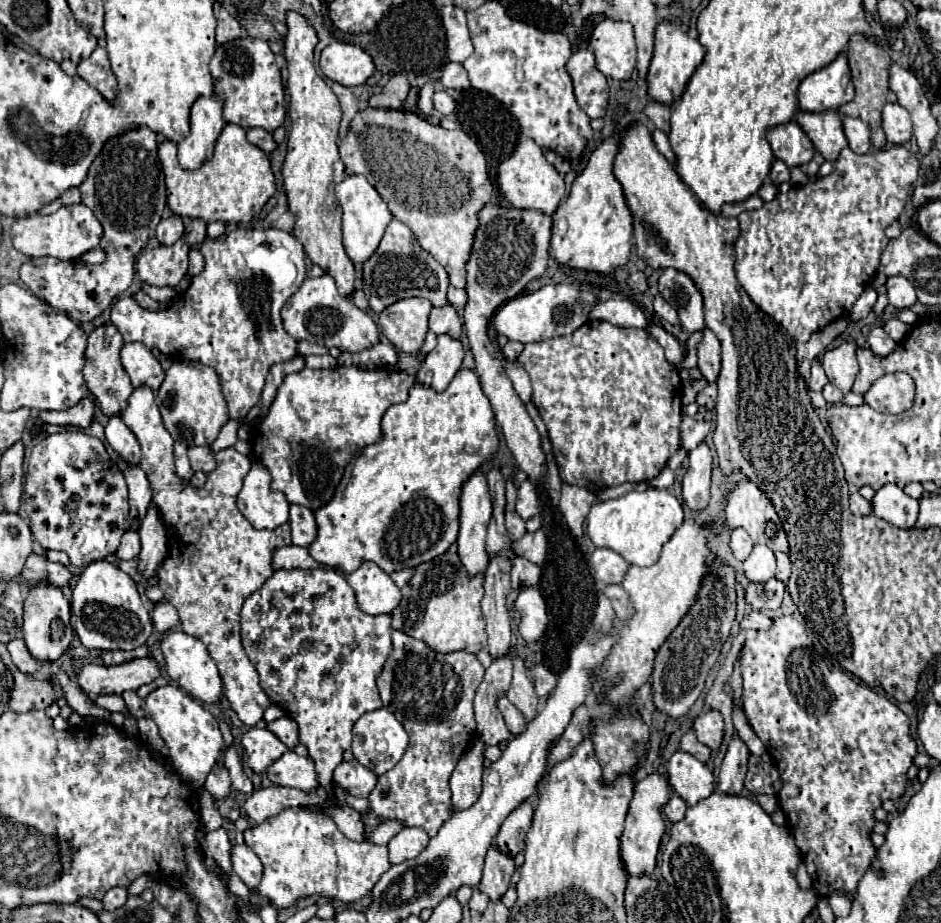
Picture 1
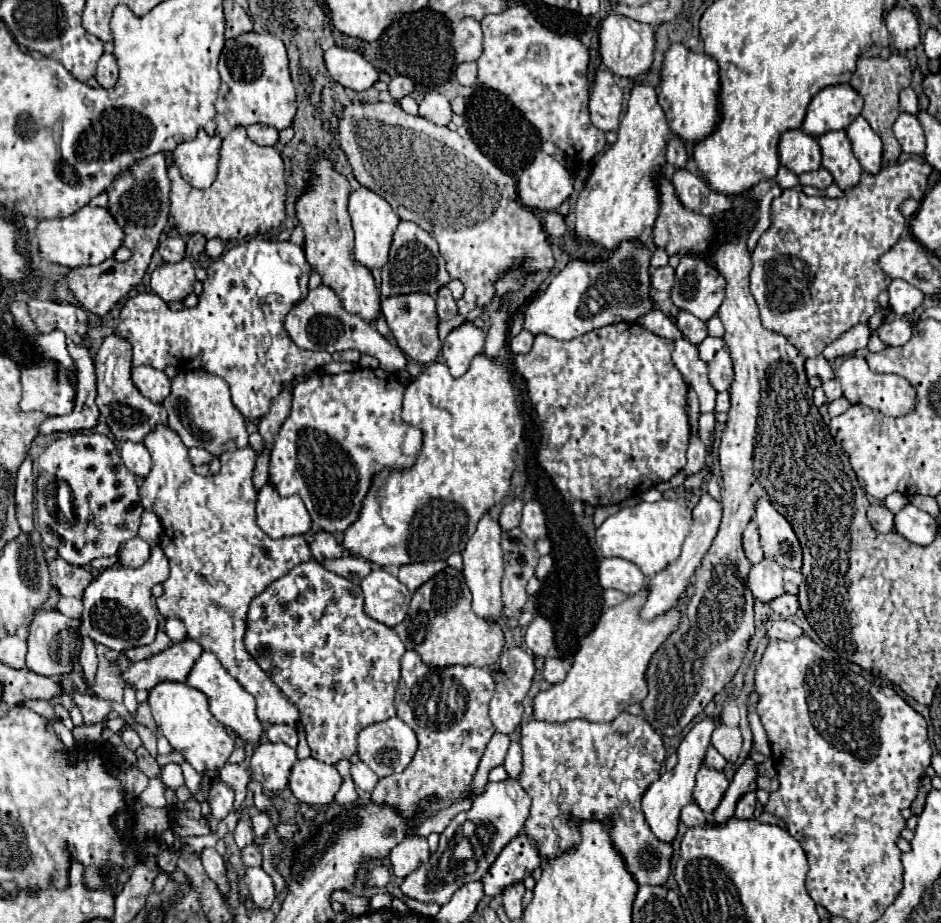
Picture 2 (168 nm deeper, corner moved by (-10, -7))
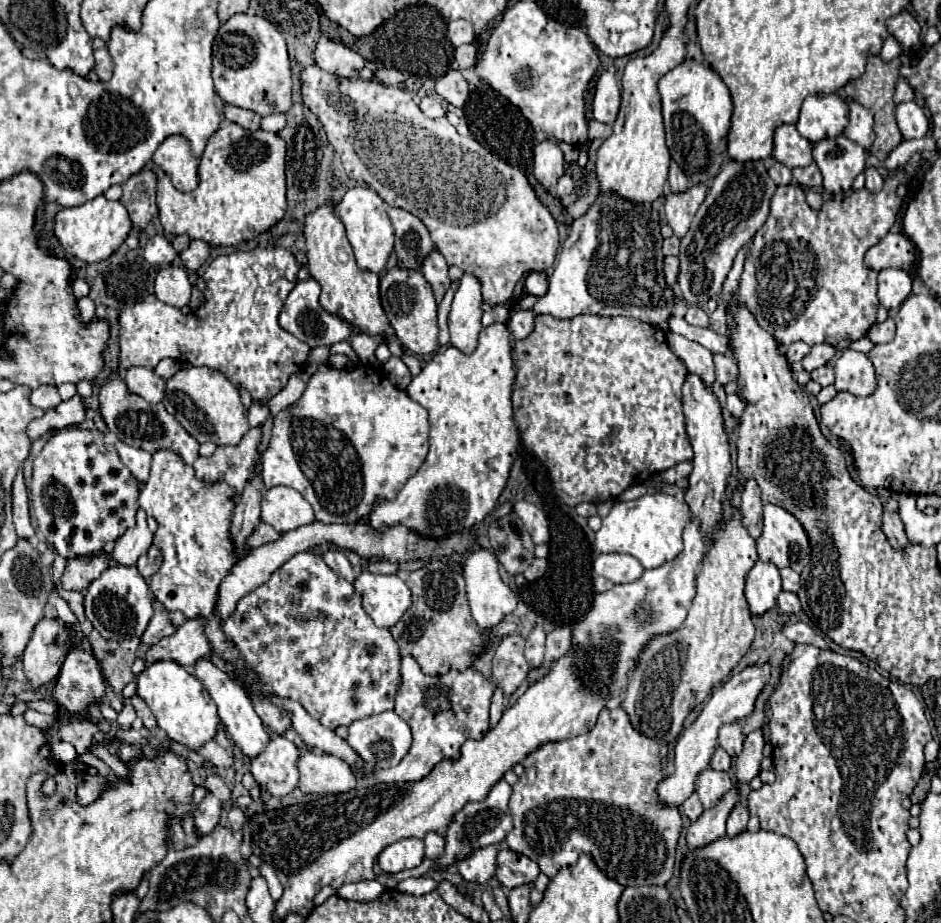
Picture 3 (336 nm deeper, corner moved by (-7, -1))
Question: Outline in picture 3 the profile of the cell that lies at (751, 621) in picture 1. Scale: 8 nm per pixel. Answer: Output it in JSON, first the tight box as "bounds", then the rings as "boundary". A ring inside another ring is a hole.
{"bounds":[781,622,827,648],"boundary":[[[787,622],[787,624],[781,626],[781,632],[791,642],[797,642],[797,644],[813,644],[813,646],[819,646],[819,648],[827,648],[825,640],[821,636],[817,636],[805,622]]]}

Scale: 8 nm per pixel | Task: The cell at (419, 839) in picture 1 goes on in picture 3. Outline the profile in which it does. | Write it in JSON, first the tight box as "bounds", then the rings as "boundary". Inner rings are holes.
{"bounds":[377,838,425,874],"boundary":[[[405,838],[405,840],[399,840],[399,842],[387,846],[379,854],[377,862],[383,872],[397,874],[401,870],[417,868],[423,862],[423,858],[425,858],[423,856],[423,842],[417,838]]]}

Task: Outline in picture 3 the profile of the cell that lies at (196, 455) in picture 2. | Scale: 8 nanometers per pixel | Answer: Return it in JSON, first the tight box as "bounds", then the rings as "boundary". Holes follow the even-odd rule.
{"bounds":[99,370,199,464],"boundary":[[[111,370],[107,384],[99,392],[99,410],[101,410],[101,416],[107,424],[107,428],[129,446],[143,448],[147,452],[169,448],[169,450],[175,450],[177,454],[181,454],[181,458],[187,464],[193,464],[195,458],[199,456],[199,442],[191,434],[187,434],[187,430],[183,430],[183,426],[179,426],[179,422],[171,414],[167,414],[165,406],[161,402],[149,404],[141,396],[129,392],[125,380],[121,378],[121,374],[117,370]]]}

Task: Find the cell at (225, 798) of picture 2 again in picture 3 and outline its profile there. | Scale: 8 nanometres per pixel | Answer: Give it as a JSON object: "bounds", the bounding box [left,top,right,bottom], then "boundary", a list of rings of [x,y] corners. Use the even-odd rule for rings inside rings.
{"bounds":[195,792,223,834],"boundary":[[[209,792],[195,810],[195,826],[199,834],[211,834],[211,830],[219,824],[221,810],[223,810],[221,800]]]}

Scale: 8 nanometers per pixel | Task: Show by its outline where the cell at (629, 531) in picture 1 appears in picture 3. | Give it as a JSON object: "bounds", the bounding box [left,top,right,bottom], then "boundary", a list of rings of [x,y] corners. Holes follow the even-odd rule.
{"bounds":[595,492,691,568],"boundary":[[[667,492],[645,494],[633,502],[617,502],[609,516],[603,518],[603,526],[595,536],[595,548],[599,552],[621,552],[635,556],[643,568],[657,568],[673,560],[683,550],[683,528],[691,520],[691,510],[685,502],[679,502]]]}

